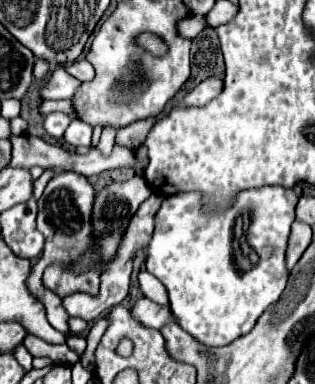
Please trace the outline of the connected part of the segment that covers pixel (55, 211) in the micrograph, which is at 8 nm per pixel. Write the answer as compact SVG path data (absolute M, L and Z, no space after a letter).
M74 171L58 173L48 181L42 197L38 199L38 231L46 237L46 245L44 245L44 253L42 253L40 261L32 267L32 273L30 273L30 289L36 297L40 291L42 271L48 265L64 263L64 265L70 265L72 269L76 269L76 265L80 265L80 253L86 251L92 243L90 211L92 211L94 195L96 195L96 191L88 183L88 179Z

